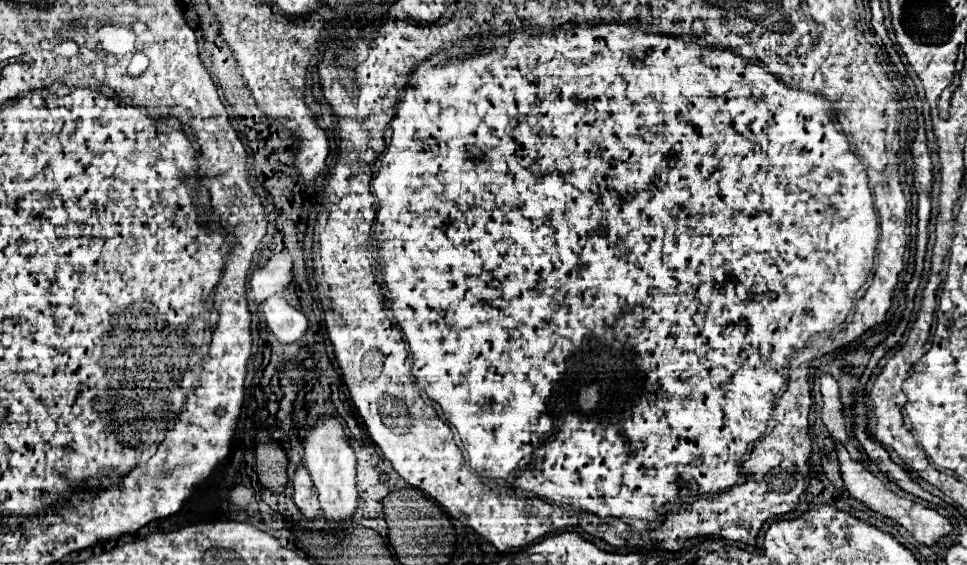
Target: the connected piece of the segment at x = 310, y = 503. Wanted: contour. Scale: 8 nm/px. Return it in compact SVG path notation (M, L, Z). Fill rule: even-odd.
M300 464L296 468L296 474L294 474L294 502L296 506L302 510L302 514L312 520L318 516L318 510L320 510L320 504L318 504L318 492L310 480L310 472L306 470L304 464Z

